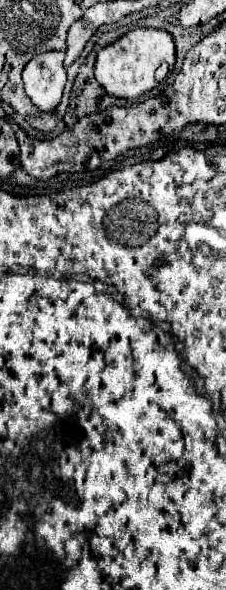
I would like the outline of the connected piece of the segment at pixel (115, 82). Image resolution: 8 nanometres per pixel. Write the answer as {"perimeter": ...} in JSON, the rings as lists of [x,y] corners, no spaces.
{"perimeter":[[[138,27],[98,53],[94,75],[108,95],[120,97],[120,99],[136,99],[144,93],[150,93],[154,87],[158,87],[158,81],[154,79],[154,71],[162,63],[168,63],[168,65],[176,63],[176,51],[174,51],[172,37],[160,29]]]}

